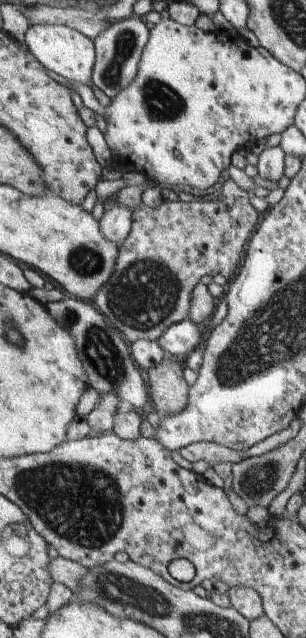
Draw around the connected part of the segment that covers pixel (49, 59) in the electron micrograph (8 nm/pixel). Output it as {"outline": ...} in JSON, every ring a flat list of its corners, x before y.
{"outline":[[31,24,24,43,30,45,30,51,34,53,43,67,49,68,57,75,68,81,82,84,92,81,96,65,96,45,93,40,74,28,56,24]]}

